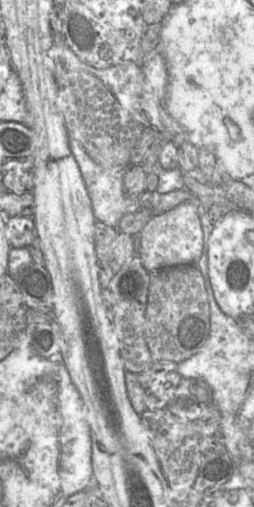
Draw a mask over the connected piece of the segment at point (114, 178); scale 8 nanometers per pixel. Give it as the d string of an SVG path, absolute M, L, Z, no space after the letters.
M69 137L69 146L79 165L86 189L92 201L93 214L98 222L117 228L120 220L127 214L136 213L140 208L139 197L128 196L124 192L123 179L126 168L104 168L96 163L86 152L82 144Z

